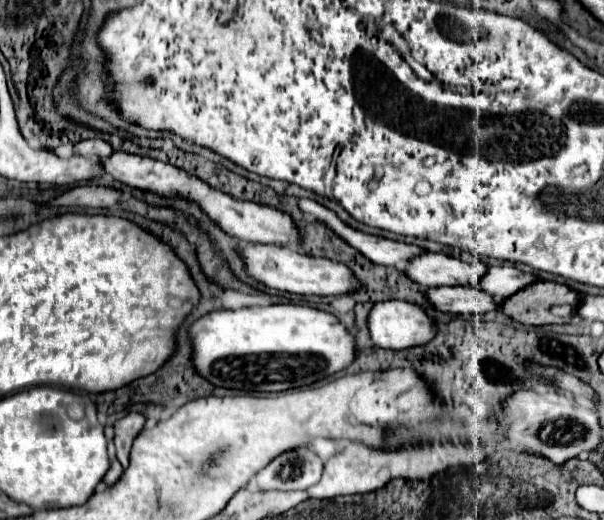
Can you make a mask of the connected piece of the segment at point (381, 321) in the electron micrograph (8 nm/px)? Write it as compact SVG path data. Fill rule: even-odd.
M383 301L377 303L369 313L369 331L371 339L377 347L383 349L409 349L417 345L425 345L435 337L435 319L425 313L425 309L417 303L407 301Z

